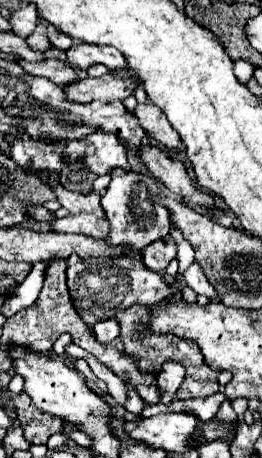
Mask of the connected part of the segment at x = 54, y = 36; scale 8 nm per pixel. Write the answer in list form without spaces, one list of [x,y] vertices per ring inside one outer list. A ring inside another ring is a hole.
[[[47,24],[47,36],[51,46],[59,48],[59,50],[69,50],[73,46],[73,40],[69,36],[63,36],[63,32],[55,32],[55,28],[51,28],[51,24]]]

